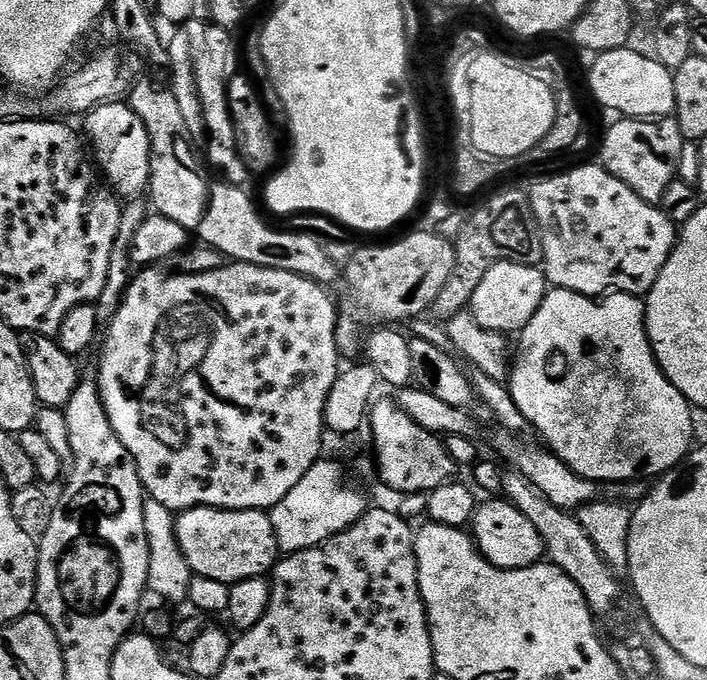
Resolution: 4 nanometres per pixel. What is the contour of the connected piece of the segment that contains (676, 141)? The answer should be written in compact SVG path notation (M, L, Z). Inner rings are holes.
M617 119L617 124L604 136L604 145L600 148L599 163L611 176L618 178L638 198L642 198L647 204L659 205L668 192L668 188L677 180L680 170L680 160L686 151L686 137L675 119Z

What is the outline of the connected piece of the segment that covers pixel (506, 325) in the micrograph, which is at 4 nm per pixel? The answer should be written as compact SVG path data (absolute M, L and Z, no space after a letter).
M498 262L488 271L486 278L482 278L478 290L474 290L470 311L478 326L486 330L519 334L534 318L534 314L542 306L544 297L549 291L550 285L544 279L544 273L539 267L531 264Z

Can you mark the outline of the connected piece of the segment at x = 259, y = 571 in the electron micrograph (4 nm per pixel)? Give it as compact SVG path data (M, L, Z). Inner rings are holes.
M191 508L175 517L178 546L196 576L214 578L226 585L234 585L250 578L264 578L278 563L278 549L274 538L272 517L267 511L255 508L245 512L227 512L225 508Z

